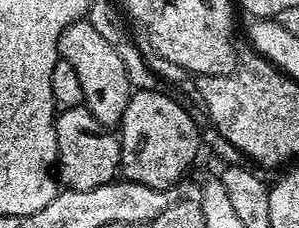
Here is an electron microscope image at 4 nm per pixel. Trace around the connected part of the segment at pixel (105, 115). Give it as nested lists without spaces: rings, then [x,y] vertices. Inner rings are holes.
[[[89,19],[72,23],[60,35],[58,40],[58,56],[63,61],[72,63],[76,76],[80,79],[82,105],[102,125],[107,127],[121,126],[122,116],[132,96],[130,80],[124,71],[124,63],[120,63],[120,55],[112,51],[108,39],[100,36],[100,31],[92,27]]]

